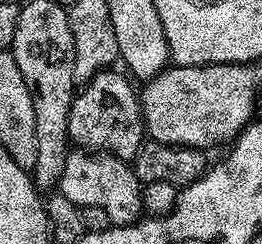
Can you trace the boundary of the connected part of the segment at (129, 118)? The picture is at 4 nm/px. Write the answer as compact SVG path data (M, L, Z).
M114 71L97 72L88 83L81 85L75 91L74 101L68 114L68 134L79 149L109 154L130 162L144 143L140 96L136 88L133 88L135 85L129 75Z

